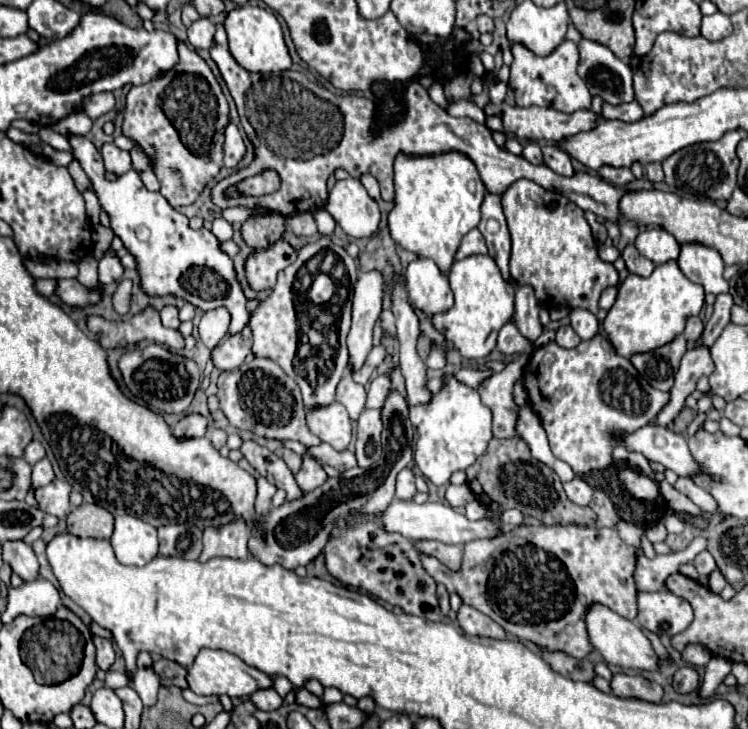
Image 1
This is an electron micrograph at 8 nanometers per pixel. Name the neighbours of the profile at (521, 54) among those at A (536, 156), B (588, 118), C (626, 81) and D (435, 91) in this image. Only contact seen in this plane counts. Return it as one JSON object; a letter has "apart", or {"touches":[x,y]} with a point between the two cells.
{"A":"apart","B":{"touches":[553,108]},"C":{"touches":[578,72]},"D":"apart"}

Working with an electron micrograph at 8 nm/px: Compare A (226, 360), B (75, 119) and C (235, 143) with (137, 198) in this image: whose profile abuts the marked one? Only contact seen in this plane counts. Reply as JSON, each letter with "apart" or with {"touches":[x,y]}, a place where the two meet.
{"A":{"touches":[239,331]},"B":{"touches":[76,135]},"C":"apart"}

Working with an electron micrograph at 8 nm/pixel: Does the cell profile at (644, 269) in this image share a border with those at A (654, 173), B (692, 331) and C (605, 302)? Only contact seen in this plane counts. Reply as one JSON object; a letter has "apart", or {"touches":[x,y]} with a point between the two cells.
{"A":"apart","B":"apart","C":"apart"}

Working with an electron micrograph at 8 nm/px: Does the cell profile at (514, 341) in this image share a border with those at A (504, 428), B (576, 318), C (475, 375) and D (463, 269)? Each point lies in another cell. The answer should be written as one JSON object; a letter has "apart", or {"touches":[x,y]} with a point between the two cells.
{"A":{"touches":[523,353]},"B":"apart","C":"apart","D":{"touches":[504,324]}}

